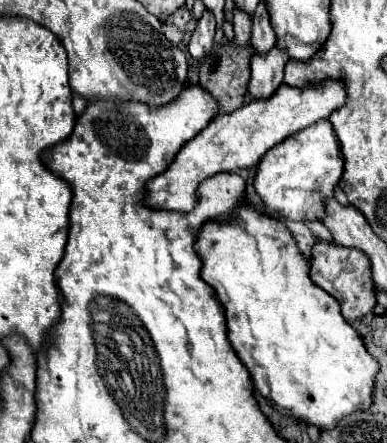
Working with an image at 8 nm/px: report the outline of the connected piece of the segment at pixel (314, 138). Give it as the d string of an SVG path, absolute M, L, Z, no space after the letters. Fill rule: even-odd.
M329 119L319 121L295 135L287 137L283 143L275 145L267 155L263 155L259 163L259 171L255 177L255 189L267 205L269 213L281 213L293 221L305 219L321 219L325 213L323 201L333 197L333 189L337 187L343 175L343 155L338 145L333 127Z

